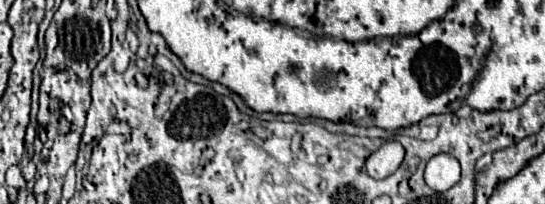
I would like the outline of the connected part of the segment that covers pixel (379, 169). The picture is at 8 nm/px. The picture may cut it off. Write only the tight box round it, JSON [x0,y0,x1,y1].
[365,141,405,179]

